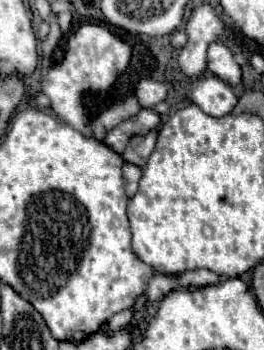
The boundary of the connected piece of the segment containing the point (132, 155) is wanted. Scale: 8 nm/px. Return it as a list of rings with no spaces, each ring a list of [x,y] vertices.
[[[157,131],[155,133],[147,133],[147,135],[135,135],[131,137],[127,149],[123,151],[123,161],[127,163],[133,163],[137,167],[145,167],[149,157],[151,157],[151,151],[155,147],[155,139],[157,139]]]

